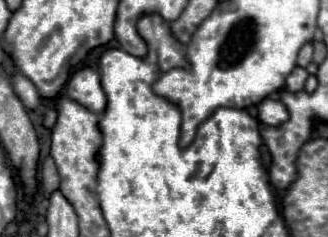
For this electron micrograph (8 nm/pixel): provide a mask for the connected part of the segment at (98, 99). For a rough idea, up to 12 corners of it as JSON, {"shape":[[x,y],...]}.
{"shape":[[74,71],[64,95],[94,113],[106,107],[100,75]]}

